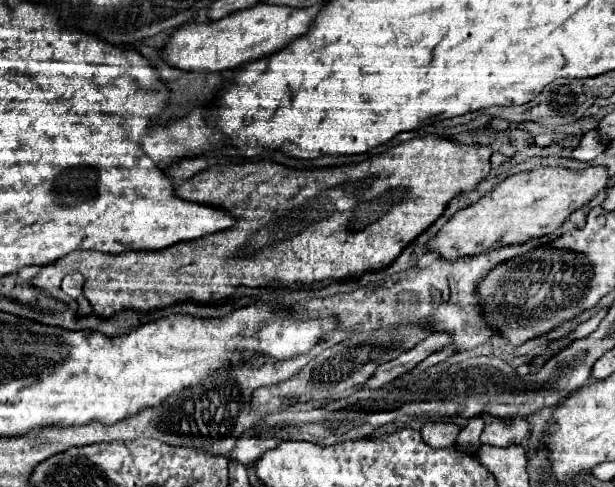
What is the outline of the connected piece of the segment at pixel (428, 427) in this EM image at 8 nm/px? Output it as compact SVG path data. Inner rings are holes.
M426 422L420 430L422 440L432 444L432 448L448 448L448 444L454 444L458 432L460 428L452 422Z

